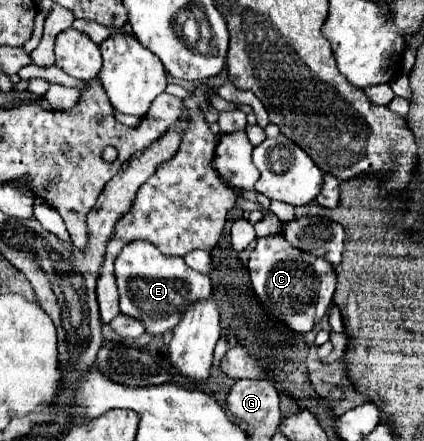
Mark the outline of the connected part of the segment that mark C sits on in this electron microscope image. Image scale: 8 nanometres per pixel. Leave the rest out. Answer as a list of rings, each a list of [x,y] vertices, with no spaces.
[[[282,234],[258,238],[248,260],[250,280],[258,300],[270,314],[280,318],[294,332],[310,332],[332,304],[336,290],[336,274],[330,262],[314,254],[304,254],[292,248]]]

